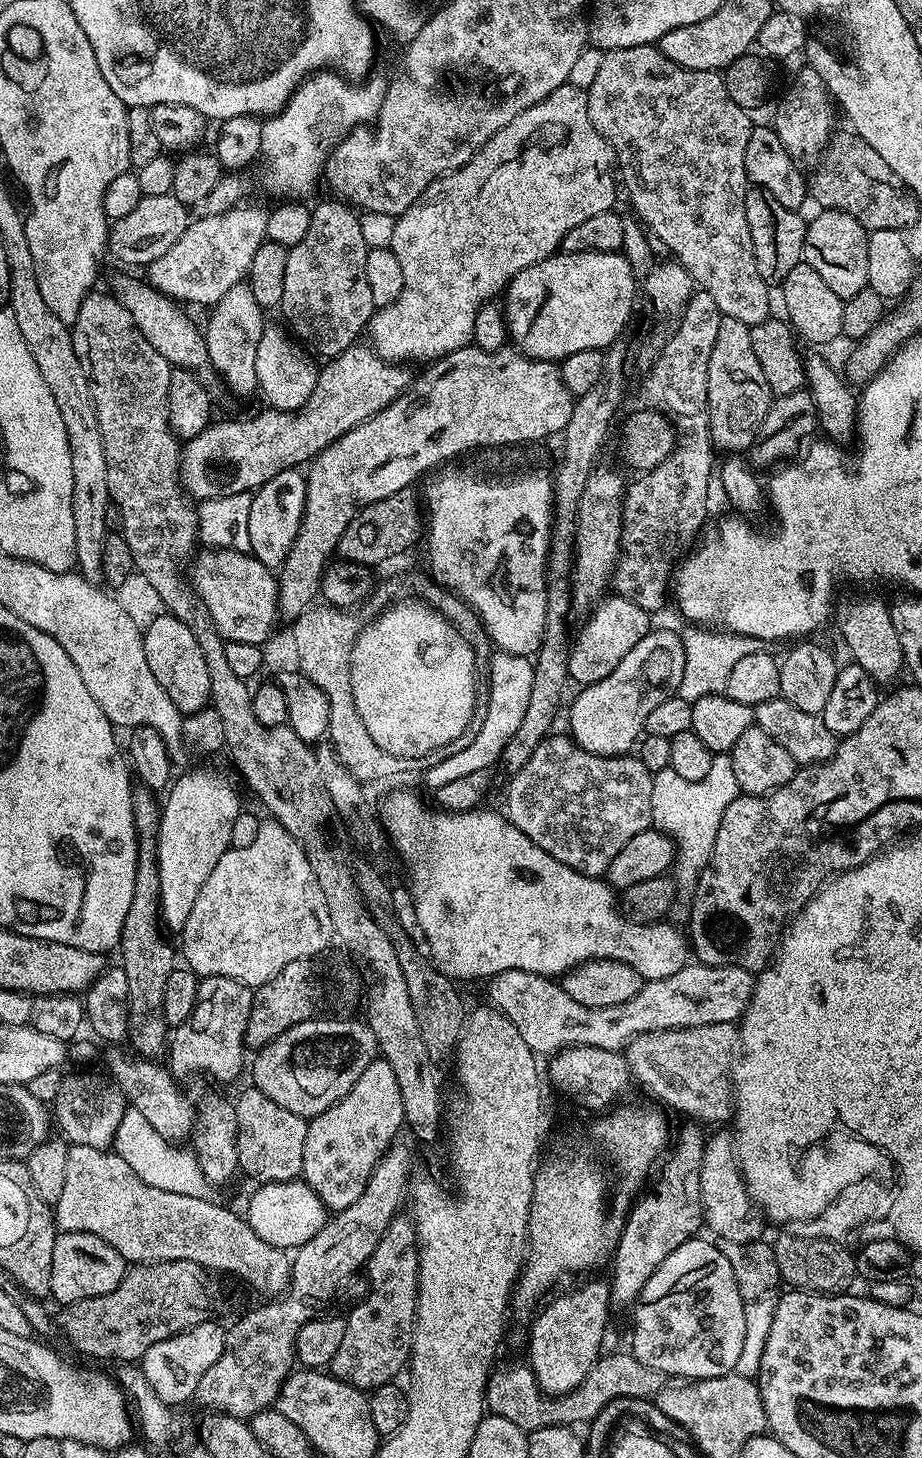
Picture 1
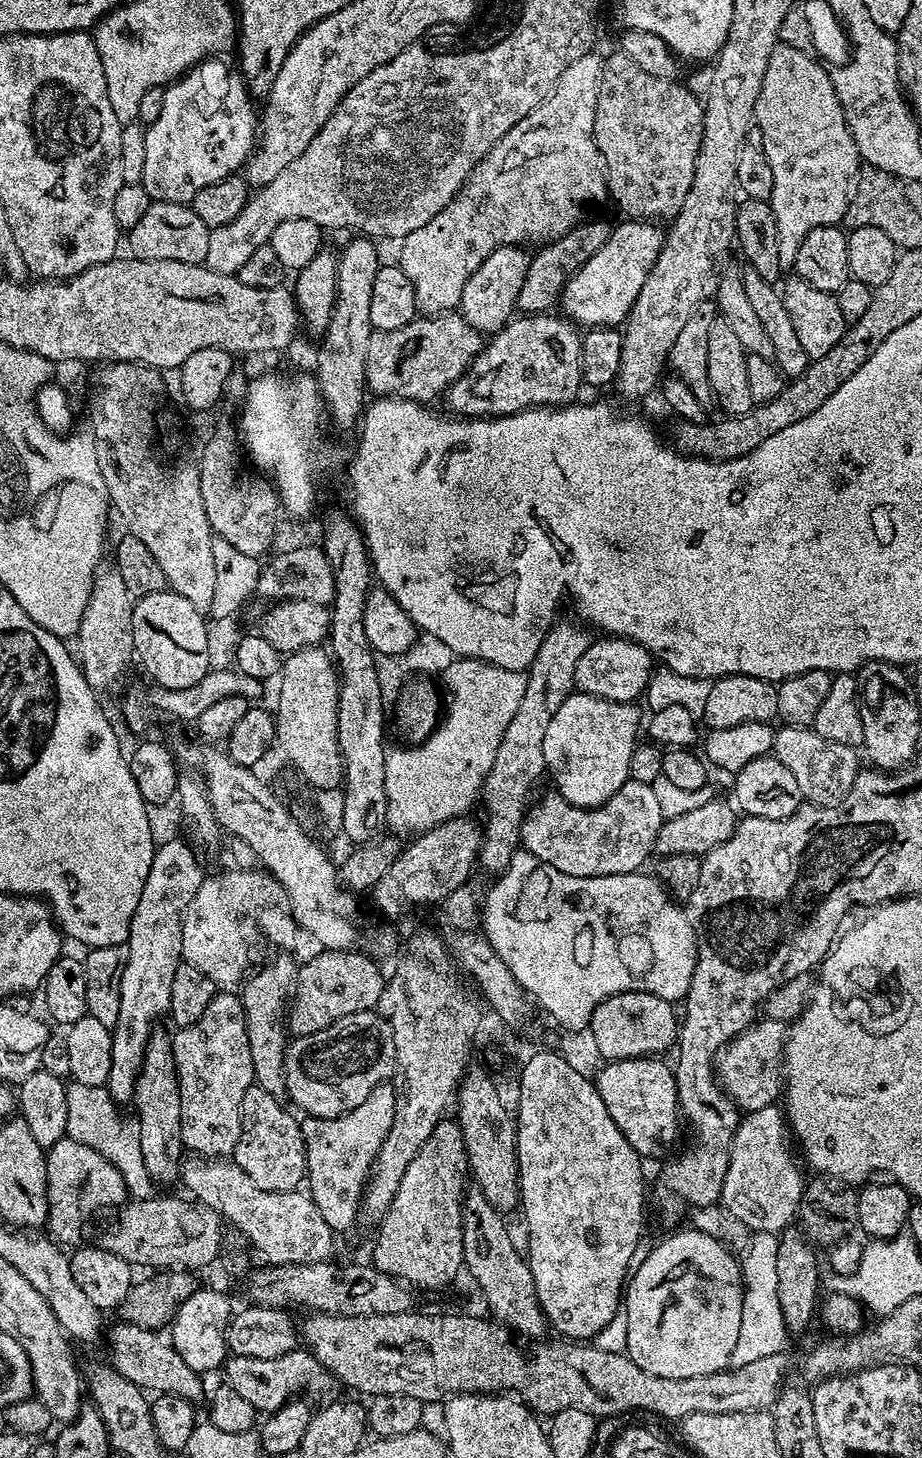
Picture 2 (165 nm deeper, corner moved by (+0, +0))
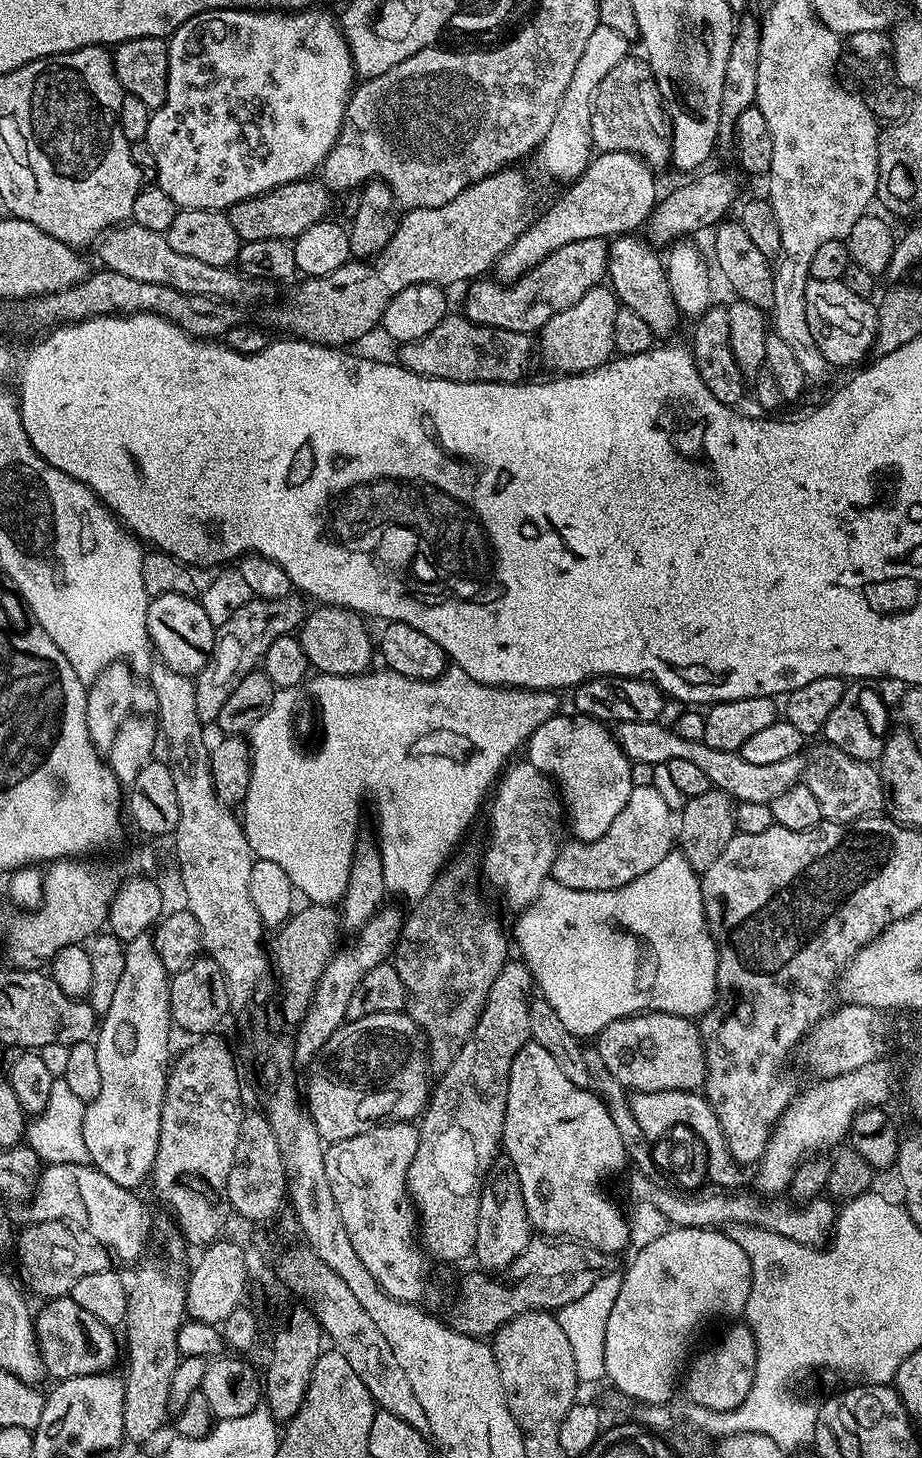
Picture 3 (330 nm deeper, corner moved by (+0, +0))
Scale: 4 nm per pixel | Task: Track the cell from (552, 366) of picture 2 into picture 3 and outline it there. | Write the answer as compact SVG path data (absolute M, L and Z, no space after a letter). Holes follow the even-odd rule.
M597 286L590 289L574 306L554 314L550 322L538 333L538 356L556 374L575 374L600 368L613 359L614 314L618 307L616 293L611 287Z

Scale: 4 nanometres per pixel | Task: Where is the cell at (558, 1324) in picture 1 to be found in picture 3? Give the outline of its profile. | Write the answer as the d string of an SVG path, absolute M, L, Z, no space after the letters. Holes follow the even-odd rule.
M531 1042L523 1044L514 1058L512 1069L510 1070L510 1078L508 1079L508 1101L506 1102L506 1118L504 1119L502 1135L504 1135L503 1151L511 1158L514 1170L520 1179L522 1198L526 1202L528 1223L537 1233L551 1234L556 1238L578 1240L609 1254L615 1254L615 1252L620 1252L623 1248L627 1249L629 1247L628 1220L625 1213L620 1213L619 1206L604 1193L604 1179L607 1176L614 1175L615 1172L622 1171L624 1164L626 1165L624 1147L622 1146L622 1134L618 1134L618 1126L614 1126L614 1118L610 1118L607 1103L601 1097L599 1100L592 1093L592 1090L579 1088L570 1076L562 1074L558 1062L554 1062L554 1058L550 1058L550 1054L546 1054L546 1050L542 1050L542 1046Z

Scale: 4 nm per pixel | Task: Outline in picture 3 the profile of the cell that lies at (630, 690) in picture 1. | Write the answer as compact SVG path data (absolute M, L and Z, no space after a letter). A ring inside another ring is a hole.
M555 714L542 722L526 742L526 760L555 781L562 793L571 835L589 844L610 830L610 822L614 822L622 806L626 806L633 790L630 782L633 761L616 744L613 733L601 721L579 714L572 716Z

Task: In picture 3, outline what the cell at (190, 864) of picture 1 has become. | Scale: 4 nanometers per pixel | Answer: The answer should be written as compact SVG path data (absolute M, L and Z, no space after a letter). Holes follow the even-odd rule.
M149 933L125 943L126 963L110 1009L101 1019L95 1046L100 1093L85 1107L83 1138L89 1161L116 1184L137 1189L156 1161L167 1074L170 1070L170 976Z

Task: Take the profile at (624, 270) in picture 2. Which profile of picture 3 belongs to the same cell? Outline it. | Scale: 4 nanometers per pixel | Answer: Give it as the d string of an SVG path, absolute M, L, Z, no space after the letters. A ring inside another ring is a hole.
M701 171L697 180L692 180L689 184L682 184L674 189L664 201L662 199L652 209L650 217L646 221L646 240L652 248L664 250L677 243L681 238L688 238L691 232L696 232L699 228L715 226L729 215L728 212L737 203L736 200L736 180L732 176L727 176L724 172L704 172Z

